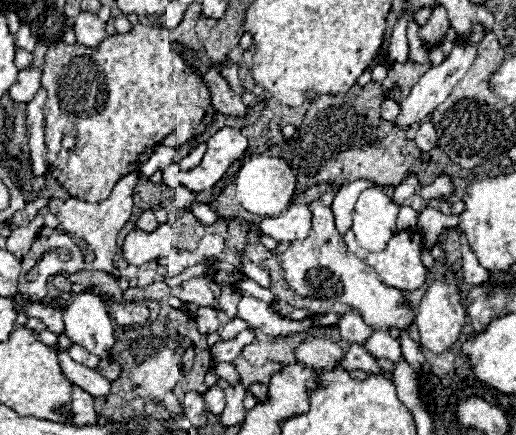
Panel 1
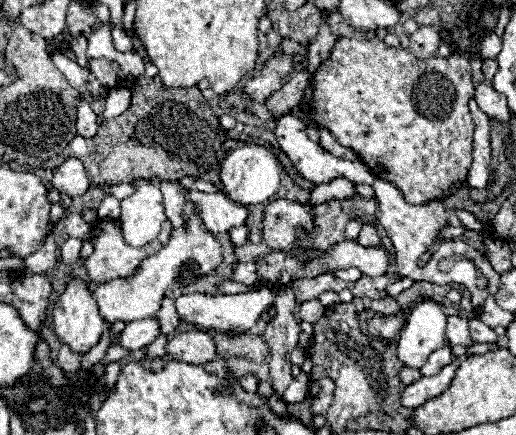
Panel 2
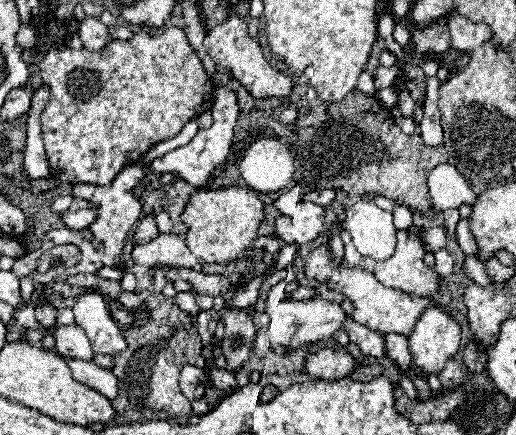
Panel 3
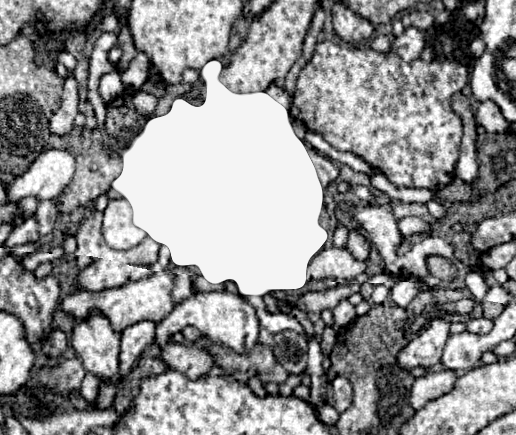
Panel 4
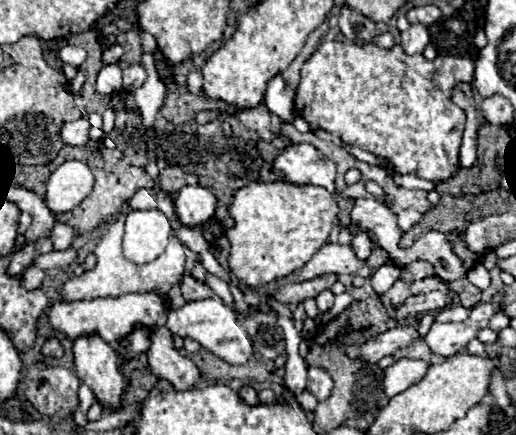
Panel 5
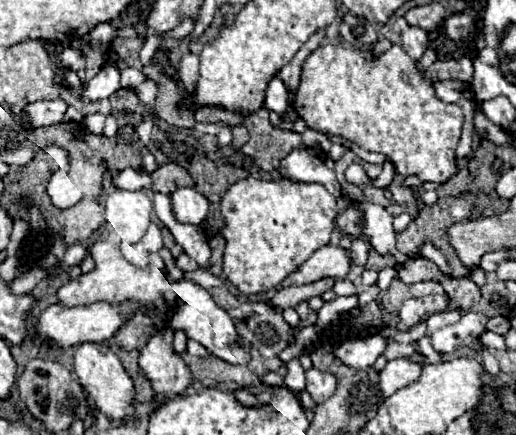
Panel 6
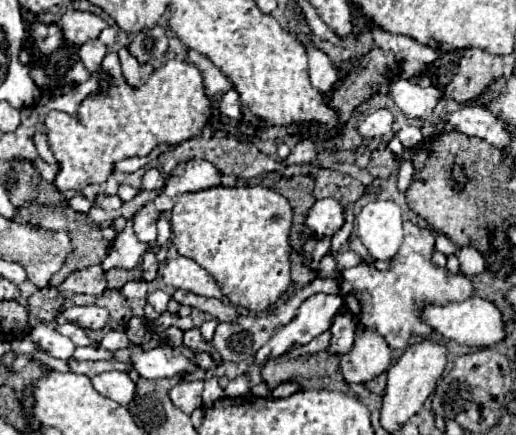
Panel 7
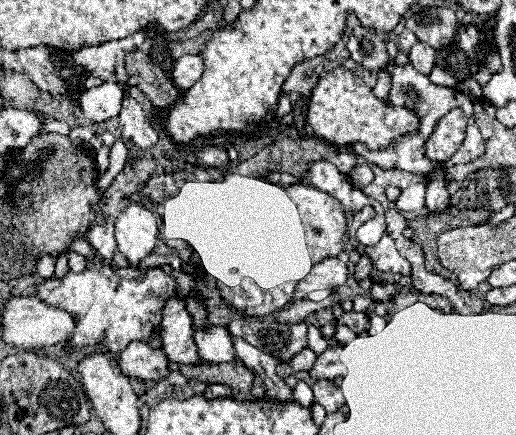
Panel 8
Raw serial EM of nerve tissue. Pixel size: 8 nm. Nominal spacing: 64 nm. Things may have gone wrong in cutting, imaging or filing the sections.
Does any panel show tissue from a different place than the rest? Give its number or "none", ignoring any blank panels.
none

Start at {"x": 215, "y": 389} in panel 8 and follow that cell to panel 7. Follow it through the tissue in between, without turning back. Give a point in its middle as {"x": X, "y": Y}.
{"x": 290, "y": 388}

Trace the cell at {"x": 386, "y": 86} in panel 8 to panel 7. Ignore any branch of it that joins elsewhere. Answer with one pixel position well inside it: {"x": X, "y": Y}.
{"x": 131, "y": 69}

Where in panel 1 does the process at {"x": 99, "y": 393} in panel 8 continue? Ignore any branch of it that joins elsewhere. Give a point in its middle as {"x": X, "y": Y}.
{"x": 439, "y": 318}

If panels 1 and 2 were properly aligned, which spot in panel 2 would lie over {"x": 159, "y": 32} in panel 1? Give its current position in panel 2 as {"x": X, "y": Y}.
{"x": 355, "y": 42}

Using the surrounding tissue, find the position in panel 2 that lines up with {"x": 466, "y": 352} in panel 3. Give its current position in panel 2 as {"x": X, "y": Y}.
{"x": 48, "y": 342}

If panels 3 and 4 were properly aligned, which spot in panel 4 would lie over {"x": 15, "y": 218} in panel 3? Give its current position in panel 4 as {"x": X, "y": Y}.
{"x": 488, "y": 226}

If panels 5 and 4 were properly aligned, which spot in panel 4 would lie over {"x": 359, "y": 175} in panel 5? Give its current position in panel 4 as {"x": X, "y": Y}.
{"x": 355, "y": 182}

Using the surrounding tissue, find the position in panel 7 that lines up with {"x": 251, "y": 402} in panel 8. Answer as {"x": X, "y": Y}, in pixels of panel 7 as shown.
{"x": 264, "y": 402}

